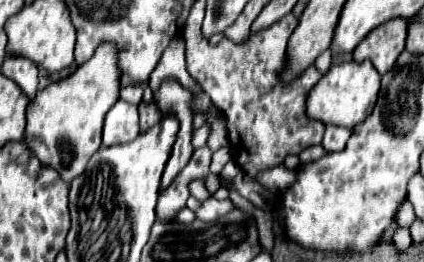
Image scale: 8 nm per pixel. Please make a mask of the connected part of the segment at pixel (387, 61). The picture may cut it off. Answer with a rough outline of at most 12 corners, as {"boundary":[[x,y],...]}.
{"boundary":[[392,19],[352,51],[384,75],[404,51],[406,19]]}

